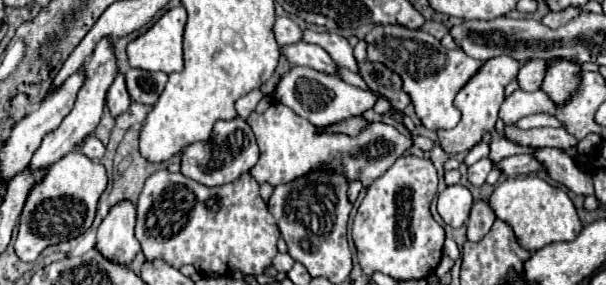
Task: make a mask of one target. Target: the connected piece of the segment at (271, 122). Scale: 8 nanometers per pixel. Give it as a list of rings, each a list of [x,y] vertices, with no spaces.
[[[270,103],[264,113],[252,111],[248,125],[256,135],[260,147],[260,159],[250,169],[250,175],[262,185],[270,183],[272,187],[290,183],[298,177],[308,175],[310,171],[336,171],[342,173],[348,181],[360,181],[368,189],[374,179],[382,177],[390,165],[412,145],[410,137],[402,135],[398,129],[386,123],[366,123],[358,135],[346,133],[318,133],[318,129],[304,117],[296,115],[282,103]]]

